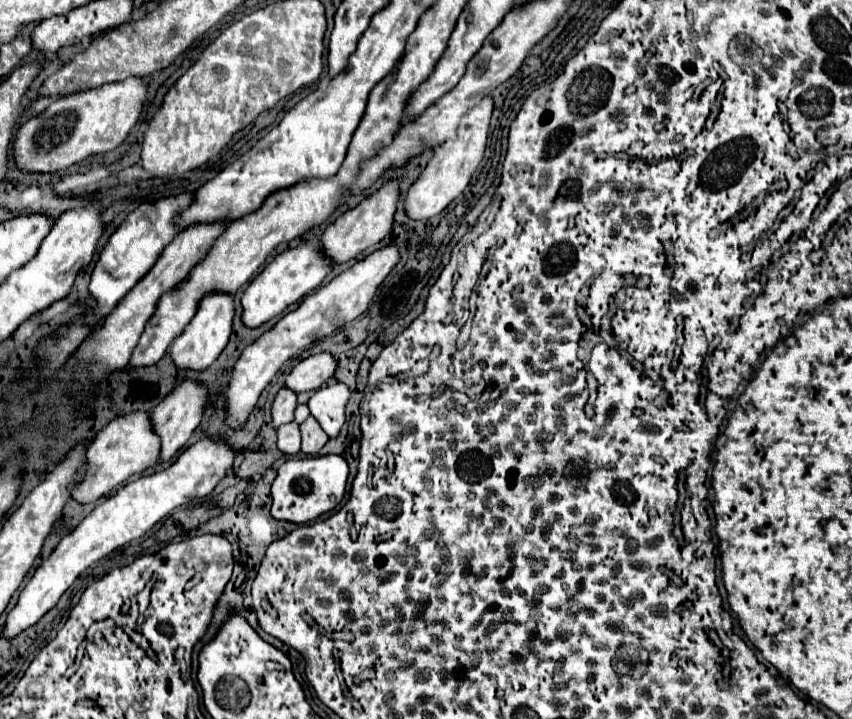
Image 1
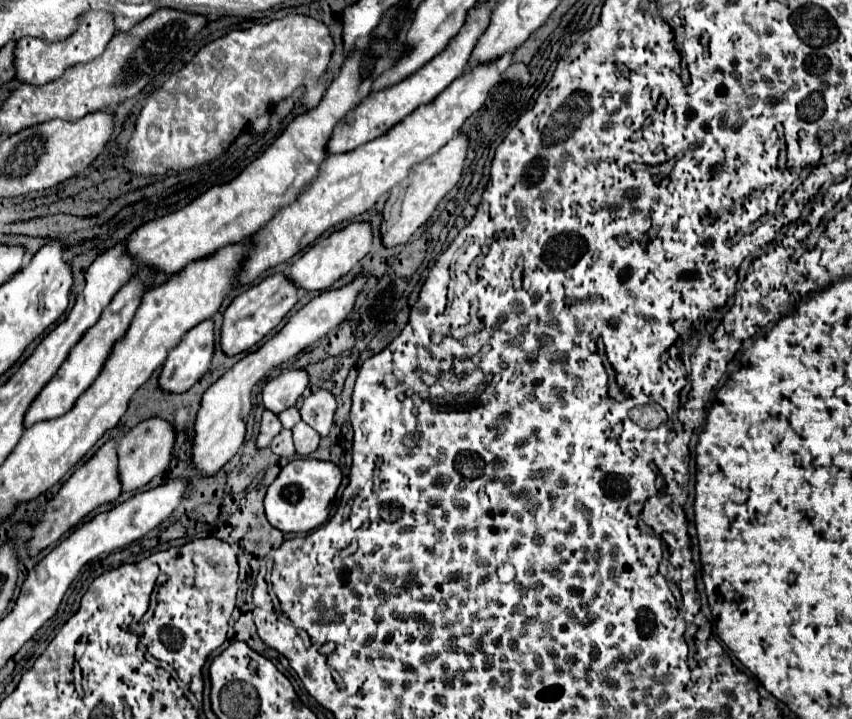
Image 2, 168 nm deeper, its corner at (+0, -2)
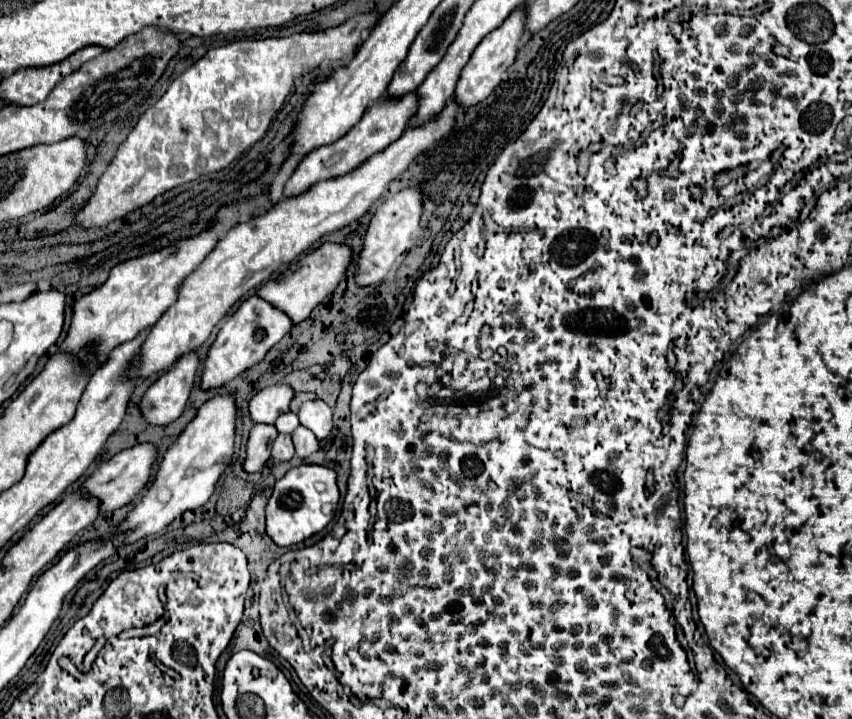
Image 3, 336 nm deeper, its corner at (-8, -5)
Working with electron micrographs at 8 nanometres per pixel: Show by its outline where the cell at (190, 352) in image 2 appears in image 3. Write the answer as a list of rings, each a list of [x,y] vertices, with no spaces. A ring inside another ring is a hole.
[[[197,353],[183,355],[173,371],[163,373],[141,397],[139,411],[149,425],[165,427],[173,423],[185,409],[189,393],[193,389],[193,379],[199,367]]]

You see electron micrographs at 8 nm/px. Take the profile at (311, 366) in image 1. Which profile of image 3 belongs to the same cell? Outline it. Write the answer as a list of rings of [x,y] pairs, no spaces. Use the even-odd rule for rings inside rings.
[[[287,385],[265,387],[249,401],[249,419],[253,423],[273,425],[281,413],[289,411],[291,399],[293,399],[293,389]]]

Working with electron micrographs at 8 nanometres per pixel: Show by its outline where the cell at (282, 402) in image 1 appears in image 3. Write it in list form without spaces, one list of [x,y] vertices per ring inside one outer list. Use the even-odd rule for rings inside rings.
[[[253,425],[247,441],[247,455],[243,459],[245,473],[255,473],[269,461],[271,443],[275,437],[277,429],[273,425]]]

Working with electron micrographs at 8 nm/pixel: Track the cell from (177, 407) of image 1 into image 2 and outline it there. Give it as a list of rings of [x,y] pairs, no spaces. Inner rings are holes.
[[[147,418],[121,438],[117,454],[119,454],[119,476],[121,476],[125,492],[143,488],[147,482],[151,482],[155,476],[167,470],[173,456],[175,438],[177,438],[175,426],[163,418]]]

